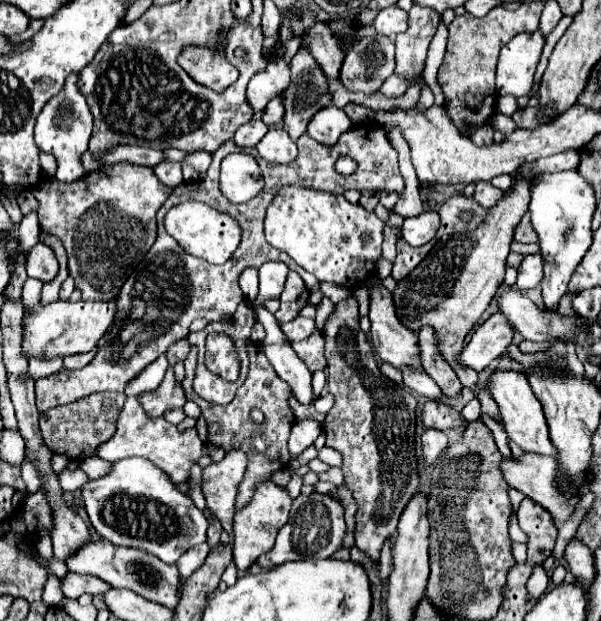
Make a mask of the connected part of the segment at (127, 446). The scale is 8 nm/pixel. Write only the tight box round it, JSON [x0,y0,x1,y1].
[93,398,203,484]

